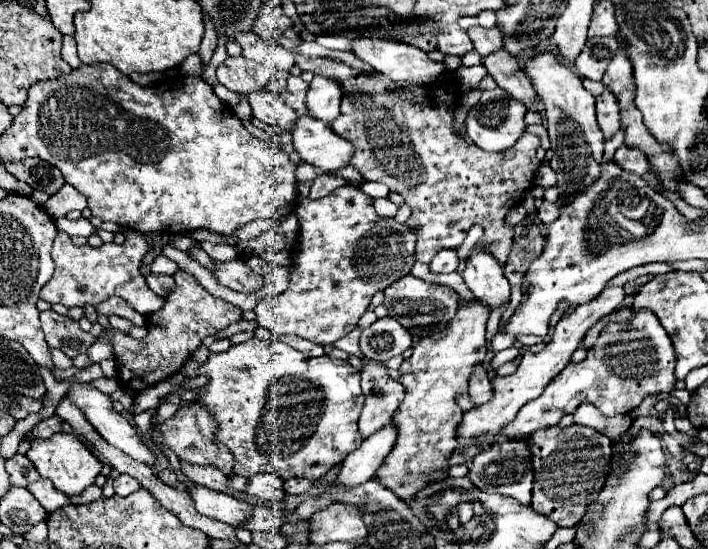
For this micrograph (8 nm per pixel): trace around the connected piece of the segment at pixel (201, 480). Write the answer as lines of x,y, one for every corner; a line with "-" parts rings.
183,463
183,475
187,475
187,479
191,479
193,483
199,483
199,485
205,485
213,491
221,491
221,493
227,493
227,495
233,495
237,497
239,491
235,491
233,487
229,487
229,479
215,467
199,467
199,465
187,465

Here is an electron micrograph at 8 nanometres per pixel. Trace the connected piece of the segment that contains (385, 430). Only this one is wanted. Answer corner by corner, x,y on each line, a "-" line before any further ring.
387,423
377,433
369,435
359,449
355,449
345,457
345,461
341,463
337,483
353,487
375,477
375,471
381,467
387,453
393,449
395,441
397,441
397,429
393,427
393,423

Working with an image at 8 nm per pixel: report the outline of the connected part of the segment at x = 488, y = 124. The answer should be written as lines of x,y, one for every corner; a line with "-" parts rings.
491,89
491,91
483,91
479,101
487,101
487,103
479,103
475,105
465,119
465,129
467,129
467,137
481,147
483,151
505,151
509,147
515,145
515,141
521,137
521,133
525,131
525,123
523,123
523,115
525,115
525,107
519,101
509,99
509,93
505,93
503,89

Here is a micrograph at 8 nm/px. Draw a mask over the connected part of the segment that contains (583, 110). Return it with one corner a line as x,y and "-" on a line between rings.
545,51
525,61
521,71
529,77
537,97
545,105
545,121
551,139
551,167
557,171
557,187
561,197
573,193
599,173
599,163
603,157
603,133
595,121
595,97
585,91
577,73
573,73
555,53

